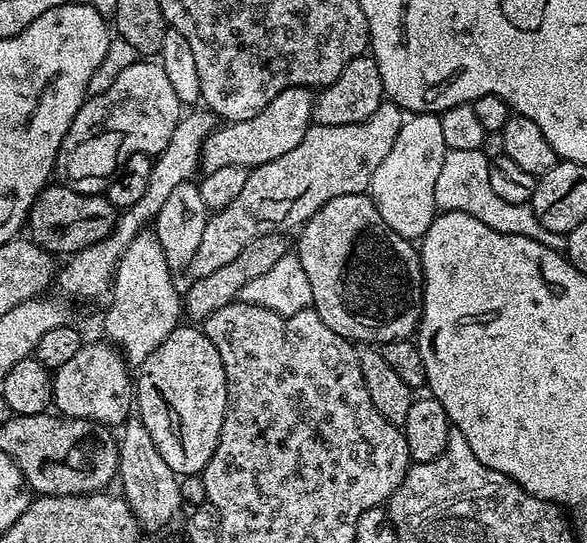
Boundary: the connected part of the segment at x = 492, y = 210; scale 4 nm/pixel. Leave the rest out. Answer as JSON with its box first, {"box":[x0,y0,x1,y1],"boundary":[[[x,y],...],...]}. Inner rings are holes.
{"box":[435,150,566,251],"boundary":[[[447,150],[444,164],[441,165],[440,176],[435,188],[435,204],[439,211],[464,212],[468,216],[476,216],[480,224],[488,224],[488,228],[496,228],[496,232],[504,232],[508,236],[528,236],[544,248],[565,251],[566,235],[548,232],[544,224],[534,214],[530,204],[508,204],[500,196],[496,196],[492,183],[488,180],[491,159],[482,155],[481,150]]]}

